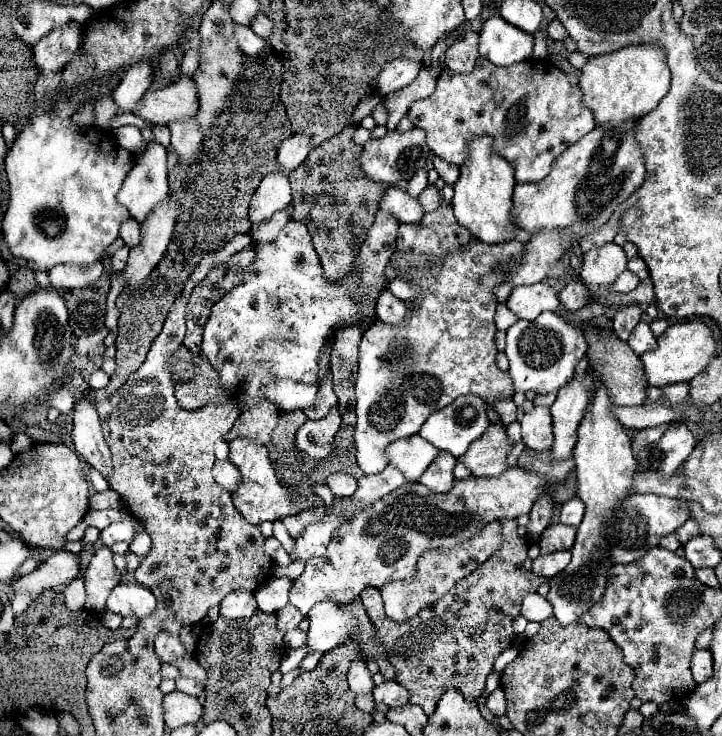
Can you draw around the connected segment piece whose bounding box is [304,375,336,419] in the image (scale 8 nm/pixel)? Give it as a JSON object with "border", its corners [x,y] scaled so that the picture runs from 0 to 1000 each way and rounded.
{"border":[[[454,510],[440,523],[440,537],[438,537],[435,550],[427,553],[427,556],[421,556],[421,561],[424,561],[427,569],[446,569],[446,567],[452,567],[457,561],[457,556],[463,550],[465,550],[465,537],[460,531],[460,512]]]}

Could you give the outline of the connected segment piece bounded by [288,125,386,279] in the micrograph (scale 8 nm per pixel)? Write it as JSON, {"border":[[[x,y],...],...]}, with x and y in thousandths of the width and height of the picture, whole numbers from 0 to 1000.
{"border":[[[479,170],[449,197],[435,200],[424,219],[399,235],[407,281],[404,298],[424,303],[454,379],[457,374],[482,374],[482,365],[488,365],[488,355],[518,303],[524,273],[535,257],[535,251],[521,251],[504,240],[496,219],[501,197],[488,192],[490,178],[493,170]]]}

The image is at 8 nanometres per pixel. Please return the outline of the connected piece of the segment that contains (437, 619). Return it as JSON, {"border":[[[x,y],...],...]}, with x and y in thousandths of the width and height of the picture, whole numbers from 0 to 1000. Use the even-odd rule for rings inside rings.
{"border":[[[698,705],[695,708],[695,743],[668,768],[668,776],[657,776],[643,789],[634,789],[632,798],[615,808],[604,822],[582,830],[576,838],[560,844],[560,846],[546,846],[535,838],[529,827],[529,811],[521,798],[510,798],[499,806],[499,814],[507,825],[507,833],[512,844],[521,852],[521,871],[529,876],[535,895],[543,901],[548,909],[548,925],[560,931],[568,939],[568,955],[582,958],[590,971],[596,971],[615,942],[618,933],[634,936],[643,947],[659,952],[673,931],[673,920],[684,906],[684,895],[709,876],[712,871],[712,841],[720,836],[720,822],[723,814],[731,806],[740,806],[756,787],[740,781],[737,776],[726,773],[726,762],[731,757],[731,732],[720,730],[715,724],[715,708],[712,705]]]}

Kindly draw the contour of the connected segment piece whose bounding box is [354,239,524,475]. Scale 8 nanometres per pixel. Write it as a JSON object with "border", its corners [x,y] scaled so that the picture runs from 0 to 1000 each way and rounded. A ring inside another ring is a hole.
{"border":[[[654,325],[645,338],[626,344],[604,357],[612,357],[612,365],[582,382],[579,406],[573,401],[573,417],[562,423],[562,431],[554,442],[535,442],[529,436],[518,436],[499,463],[499,482],[496,482],[496,507],[493,507],[493,624],[499,637],[507,645],[526,643],[535,635],[532,610],[537,602],[568,594],[582,586],[582,577],[590,572],[596,561],[604,556],[618,553],[637,537],[662,537],[679,550],[687,539],[709,539],[709,515],[704,507],[693,504],[684,493],[687,485],[687,466],[684,466],[684,390],[698,385],[701,376],[695,371],[695,360],[704,355],[720,352],[726,330],[709,325],[698,327],[698,333],[670,333],[668,327]]]}

